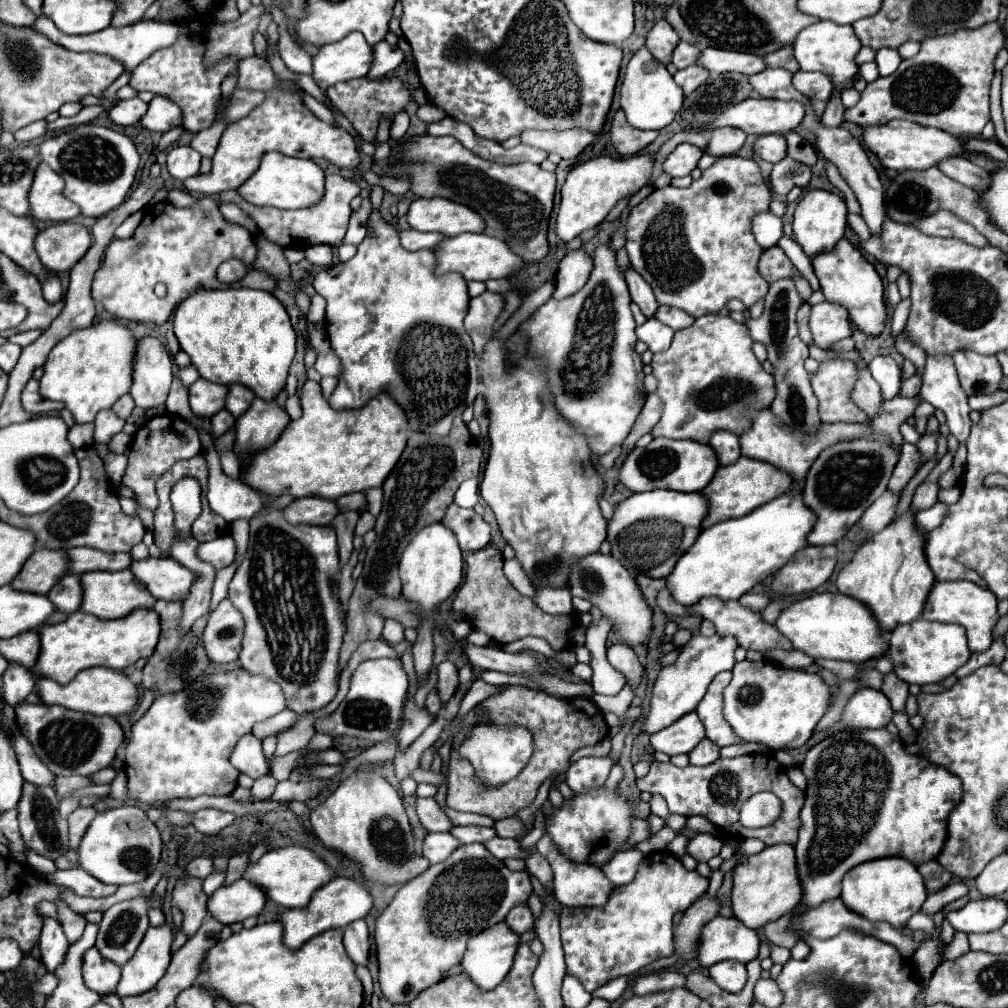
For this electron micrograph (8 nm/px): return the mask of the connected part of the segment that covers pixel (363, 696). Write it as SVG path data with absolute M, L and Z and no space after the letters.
M377 658L365 660L357 666L347 698L339 704L339 708L321 720L317 720L317 732L325 732L329 736L351 736L369 740L373 744L385 742L395 736L401 724L401 714L407 698L409 678L403 668L401 658Z

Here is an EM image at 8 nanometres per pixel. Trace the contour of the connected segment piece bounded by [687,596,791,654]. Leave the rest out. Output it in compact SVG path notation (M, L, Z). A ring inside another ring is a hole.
M711 596L711 598L703 598L699 600L699 604L693 604L693 606L687 606L689 612L693 614L699 614L707 620L711 620L717 628L717 634L719 636L733 636L739 646L747 648L747 650L759 650L759 652L767 652L771 648L783 648L783 650L791 650L791 642L779 634L779 630L773 626L773 624L767 624L761 620L759 612L753 612L745 606L741 606L737 600L721 600L717 596Z

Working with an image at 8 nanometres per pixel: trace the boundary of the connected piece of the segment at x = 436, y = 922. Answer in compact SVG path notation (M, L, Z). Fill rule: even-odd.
M461 844L445 862L435 864L435 866L429 866L427 872L423 872L423 874L415 876L413 880L409 880L409 882L395 894L395 898L389 902L389 906L381 912L381 916L377 918L377 926L375 926L375 936L373 936L373 938L375 938L375 946L377 946L379 986L381 986L383 996L385 996L391 1004L409 1004L409 1002L413 1002L413 1000L419 996L419 992L423 992L423 990L431 988L433 984L445 980L445 978L449 976L449 970L461 962L461 958L463 958L463 954L465 954L465 948L467 948L467 940L469 940L471 936L483 932L485 928L489 928L489 926L493 926L493 924L497 924L497 922L501 922L501 920L505 920L507 912L509 912L515 904L525 904L531 892L533 892L533 886L531 886L529 874L527 874L527 872L513 872L513 870L509 870L501 860L497 860L495 856L491 856L483 844Z

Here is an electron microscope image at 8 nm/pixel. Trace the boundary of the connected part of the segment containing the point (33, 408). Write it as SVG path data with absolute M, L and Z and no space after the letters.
M31 378L25 388L23 388L23 394L21 394L21 406L31 412L31 414L39 414L39 412L49 412L49 410L61 410L63 404L59 402L49 402L49 400L43 400L39 396L39 382L35 378Z

